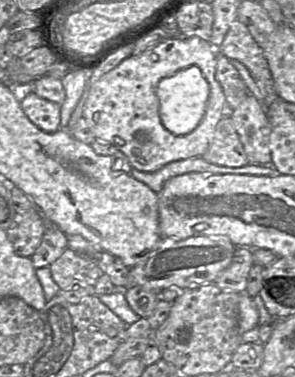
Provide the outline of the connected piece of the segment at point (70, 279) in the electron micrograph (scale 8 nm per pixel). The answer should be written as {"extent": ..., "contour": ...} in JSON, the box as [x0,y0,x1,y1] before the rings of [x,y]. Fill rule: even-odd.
{"extent":[50,247,103,290],"contour":[[[68,247],[64,253],[50,266],[51,275],[61,290],[75,286],[93,286],[103,274],[97,261],[79,254]]]}

